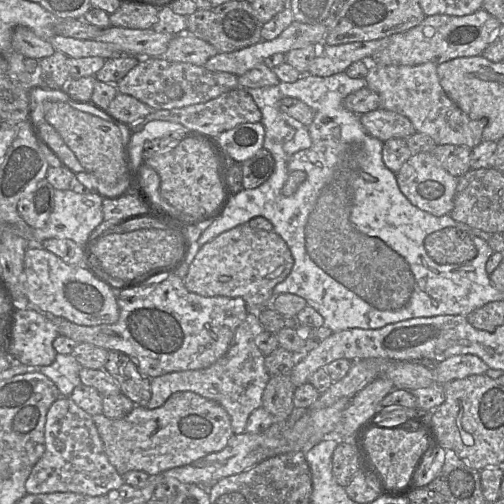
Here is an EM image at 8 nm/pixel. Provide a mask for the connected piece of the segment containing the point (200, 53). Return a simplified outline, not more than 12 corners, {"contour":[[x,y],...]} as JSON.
{"contour":[[188,32],[176,35],[162,57],[204,66],[217,49]]}

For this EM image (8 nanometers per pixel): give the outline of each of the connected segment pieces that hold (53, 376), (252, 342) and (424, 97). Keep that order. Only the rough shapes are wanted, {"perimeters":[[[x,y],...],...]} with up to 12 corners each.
{"perimeters":[[[57,353],[48,366],[34,366],[69,398],[81,384],[82,366],[73,354]],[[249,310],[224,356],[207,368],[151,379],[147,408],[191,391],[220,404],[245,432],[270,379]],[[371,65],[380,109],[437,145],[474,149],[484,122],[442,88],[437,66]]]}

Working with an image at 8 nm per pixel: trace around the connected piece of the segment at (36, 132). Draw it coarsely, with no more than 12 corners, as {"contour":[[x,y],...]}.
{"contour":[[29,107],[27,121],[35,138],[47,146],[72,172],[84,171],[59,133],[41,118],[34,124]]}

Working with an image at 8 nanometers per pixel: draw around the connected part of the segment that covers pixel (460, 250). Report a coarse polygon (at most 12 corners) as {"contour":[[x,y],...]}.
{"contour":[[457,227],[429,234],[424,248],[439,265],[477,255],[472,236]]}

